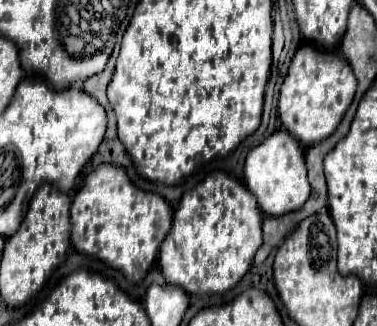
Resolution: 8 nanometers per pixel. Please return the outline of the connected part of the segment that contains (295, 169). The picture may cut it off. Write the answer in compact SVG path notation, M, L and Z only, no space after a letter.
M285 130L273 132L265 142L255 146L245 160L245 186L255 194L259 208L267 216L283 216L299 210L309 198L309 180L303 146Z

